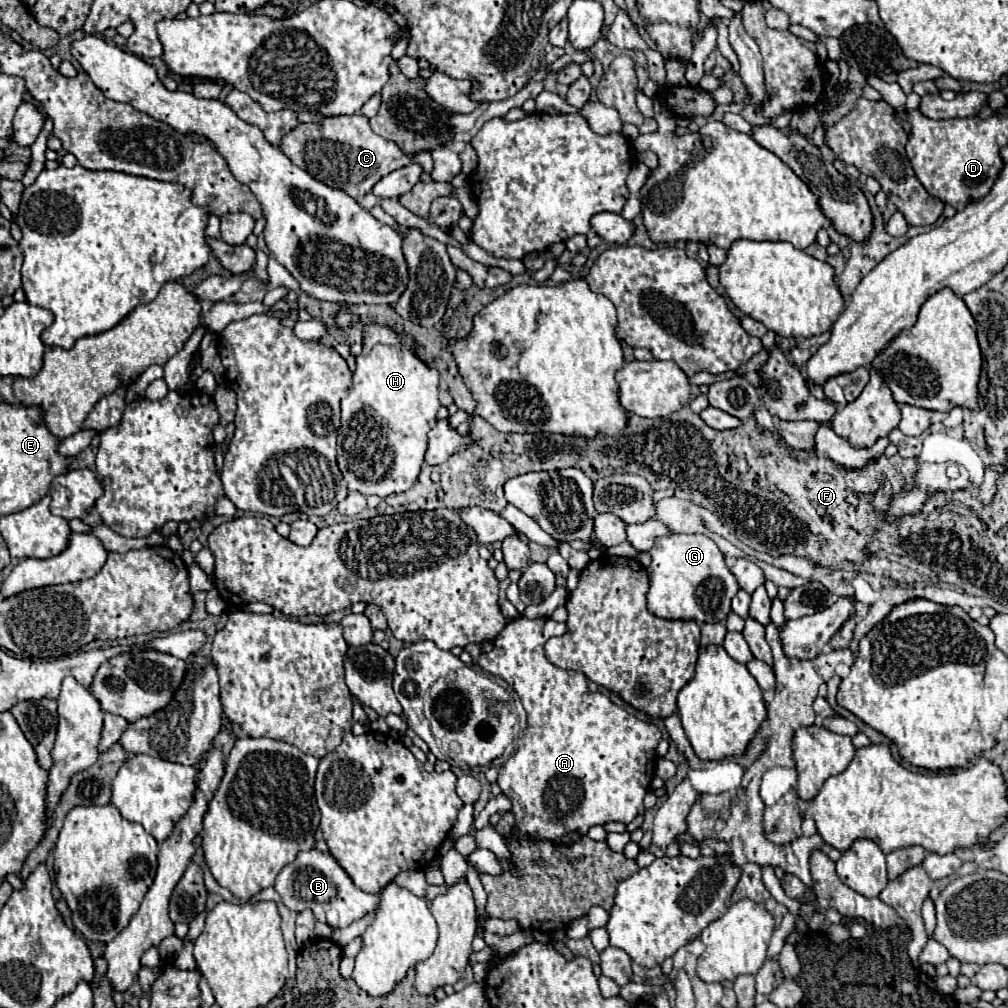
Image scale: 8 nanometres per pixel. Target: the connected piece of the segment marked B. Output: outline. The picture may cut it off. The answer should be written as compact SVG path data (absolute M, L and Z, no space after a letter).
M310 849L310 851L298 853L294 863L286 865L278 873L274 889L278 891L282 903L290 911L300 913L302 909L310 909L314 913L316 921L326 923L332 929L346 927L352 921L362 919L378 903L378 893L376 895L368 895L368 893L360 891L354 885L354 881L350 879L350 875L338 865L336 857L332 853L322 853L318 849Z

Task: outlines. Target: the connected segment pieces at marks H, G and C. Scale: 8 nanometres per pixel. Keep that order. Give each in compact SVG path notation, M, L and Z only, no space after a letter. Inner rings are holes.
M364 323L364 345L356 357L352 387L342 399L338 467L348 491L388 497L414 485L424 463L426 435L436 425L438 371L416 353L414 339L390 325ZM392 449L392 455L390 455Z
M666 535L658 537L656 545L648 551L650 553L650 565L648 565L648 577L650 577L650 589L646 593L648 609L650 613L662 617L662 619L694 619L698 623L718 623L726 621L726 615L730 613L730 601L736 595L738 581L730 573L730 569L724 563L724 555L716 547L712 539L706 535Z
M360 113L328 117L320 123L302 123L282 139L280 149L284 151L284 155L292 159L294 165L298 165L300 169L306 169L314 179L330 187L342 189L354 199L370 193L372 187L384 175L408 165L410 161L420 163L428 175L434 169L434 161L430 153L420 153L414 159L408 159L396 147L396 143L376 135L368 125L368 117L362 117Z

